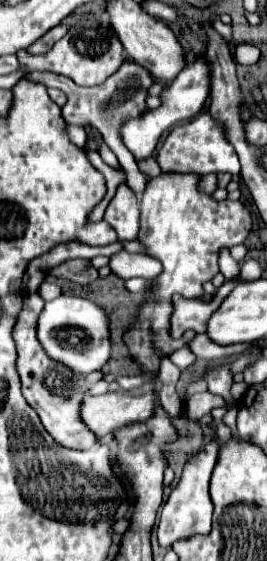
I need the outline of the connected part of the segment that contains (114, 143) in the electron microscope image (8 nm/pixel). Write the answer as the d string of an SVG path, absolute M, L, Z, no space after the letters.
M128 60L104 84L98 84L98 86L92 86L92 88L76 86L70 78L60 76L60 74L52 74L52 72L30 72L30 74L26 74L26 78L32 80L32 82L40 82L44 86L56 86L56 88L60 88L66 94L66 106L62 107L62 118L66 122L70 122L70 124L86 124L86 122L90 122L92 126L96 126L100 130L104 142L118 156L118 162L120 162L120 166L126 172L126 184L140 196L144 192L144 188L146 188L146 178L138 170L138 166L134 162L134 156L122 144L122 140L118 136L118 128L120 128L120 122L124 118L140 116L142 110L146 108L146 104L144 104L146 88L152 84L150 72L146 68L142 68L140 64Z

